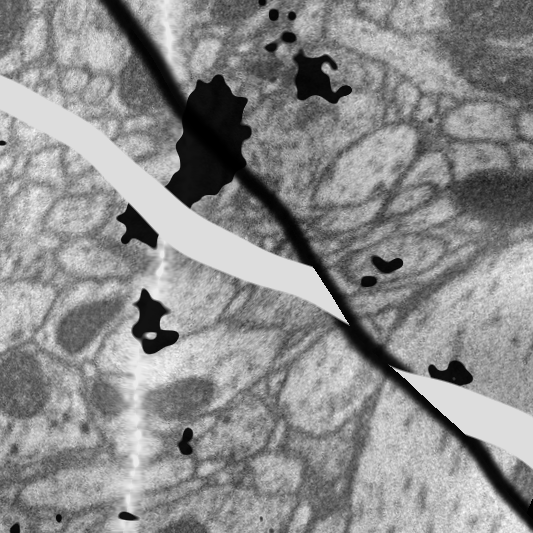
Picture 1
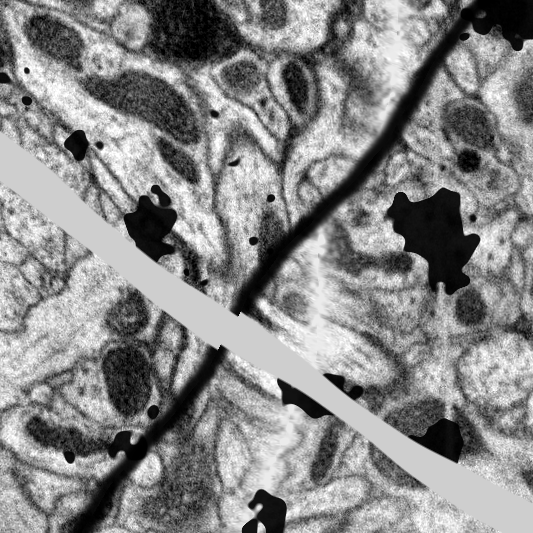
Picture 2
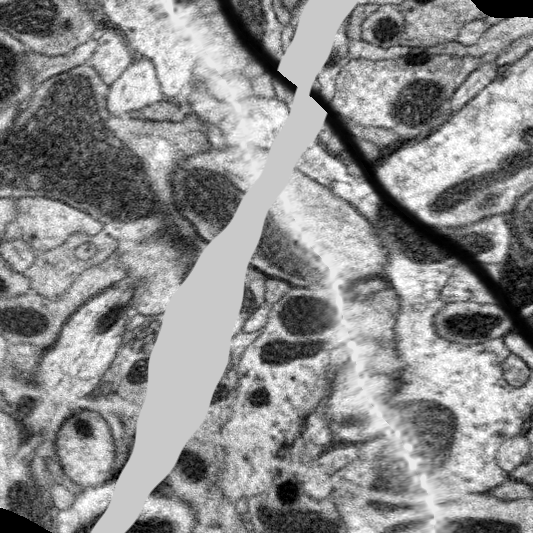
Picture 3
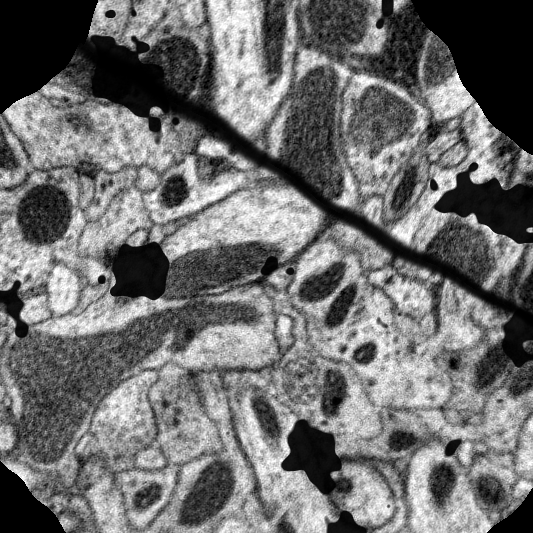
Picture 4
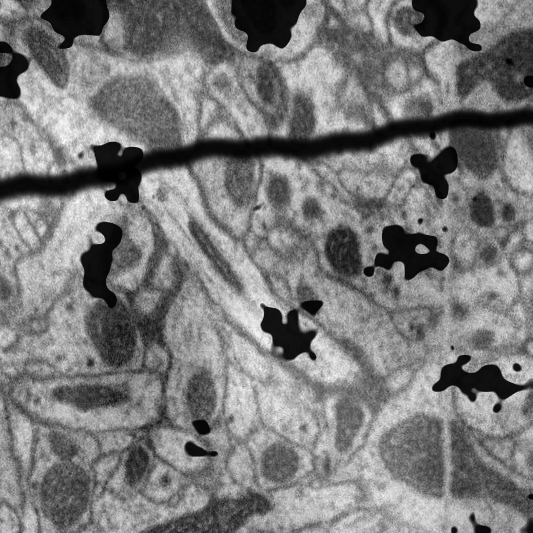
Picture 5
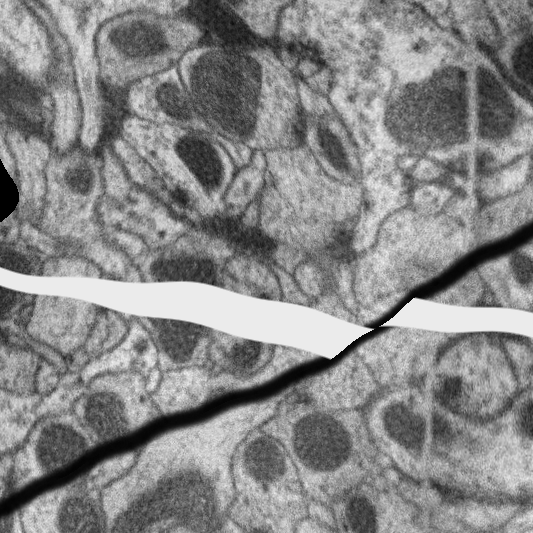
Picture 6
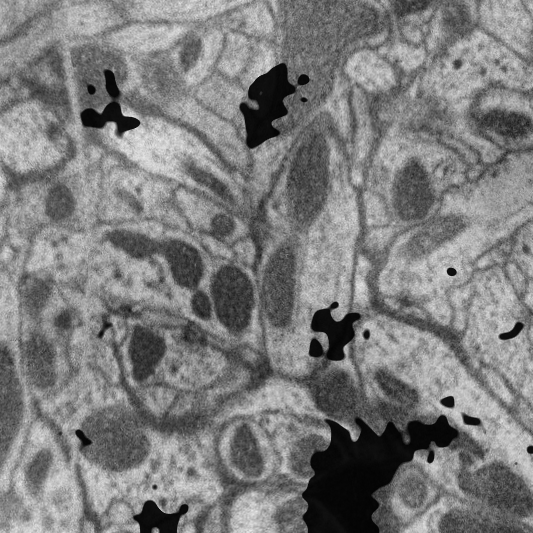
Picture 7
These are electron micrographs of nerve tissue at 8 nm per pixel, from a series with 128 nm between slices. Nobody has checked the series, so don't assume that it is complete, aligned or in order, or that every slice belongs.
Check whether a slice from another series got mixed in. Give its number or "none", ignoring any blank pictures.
1

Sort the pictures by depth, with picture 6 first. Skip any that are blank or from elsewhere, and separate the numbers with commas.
6, 4, 3, 7, 2, 5

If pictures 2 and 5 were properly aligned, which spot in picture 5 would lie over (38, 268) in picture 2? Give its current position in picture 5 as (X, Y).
(30, 214)

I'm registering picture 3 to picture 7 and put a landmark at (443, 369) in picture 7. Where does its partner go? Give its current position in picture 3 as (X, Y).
(429, 153)

